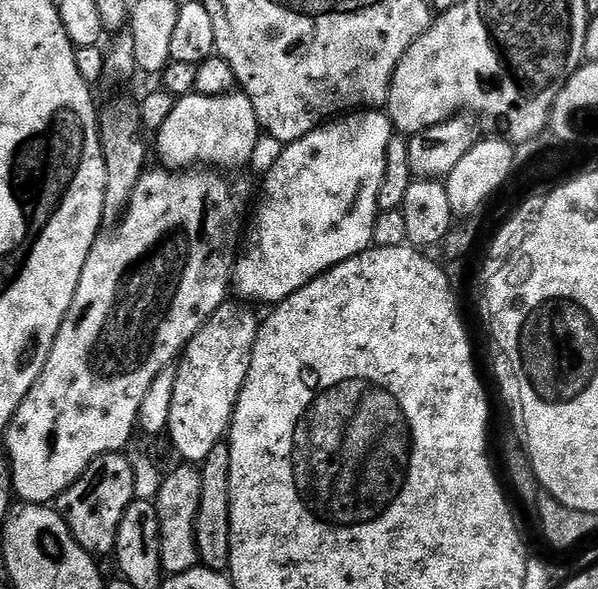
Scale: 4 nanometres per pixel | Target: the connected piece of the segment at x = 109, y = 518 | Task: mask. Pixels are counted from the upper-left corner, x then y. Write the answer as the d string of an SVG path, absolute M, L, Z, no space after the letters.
M108 452L104 456L94 458L90 466L71 484L66 491L60 495L58 501L58 511L68 523L68 529L74 534L74 538L83 548L93 554L100 552L111 553L116 546L116 536L119 534L120 523L123 515L127 513L127 508L133 502L136 491L134 482L136 481L136 469L133 461L127 460L127 455L118 452Z

